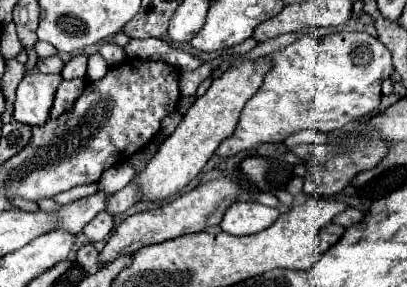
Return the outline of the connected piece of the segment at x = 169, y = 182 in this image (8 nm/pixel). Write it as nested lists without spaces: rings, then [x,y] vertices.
[[[258,58],[252,62],[244,60],[236,66],[230,66],[224,74],[212,80],[208,92],[196,98],[196,102],[184,114],[180,126],[164,140],[156,156],[148,162],[146,170],[138,174],[142,200],[162,200],[176,194],[204,168],[204,164],[220,146],[220,142],[234,134],[244,104],[258,92],[270,68],[272,66],[268,58]]]

